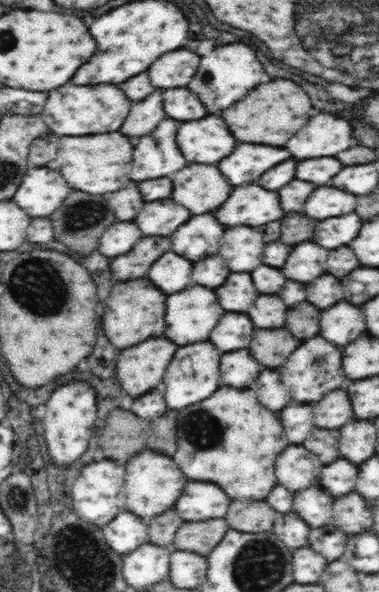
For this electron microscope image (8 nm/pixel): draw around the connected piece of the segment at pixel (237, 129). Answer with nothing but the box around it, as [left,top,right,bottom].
[222,78,312,146]

